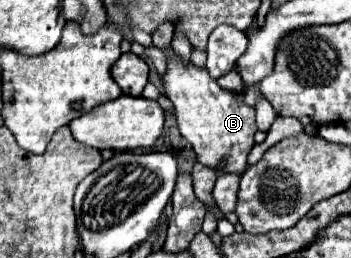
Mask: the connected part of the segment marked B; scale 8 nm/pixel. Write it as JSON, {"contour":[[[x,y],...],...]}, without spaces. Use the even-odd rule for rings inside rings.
{"contour":[[[173,50],[167,52],[167,62],[169,66],[163,76],[163,86],[167,98],[175,106],[179,132],[191,142],[197,160],[221,174],[243,174],[247,170],[247,156],[255,146],[255,110],[211,80],[205,68],[181,64]]]}

